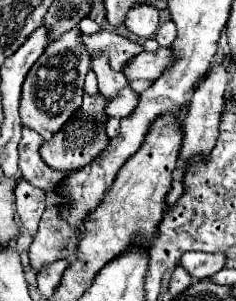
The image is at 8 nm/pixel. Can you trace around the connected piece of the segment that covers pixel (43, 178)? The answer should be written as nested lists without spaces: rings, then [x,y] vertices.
[[[23,128],[23,138],[19,142],[21,176],[39,190],[45,190],[45,192],[59,190],[59,182],[63,182],[63,178],[67,178],[67,172],[49,170],[49,166],[39,156],[41,144],[43,144],[43,138],[35,130]]]

